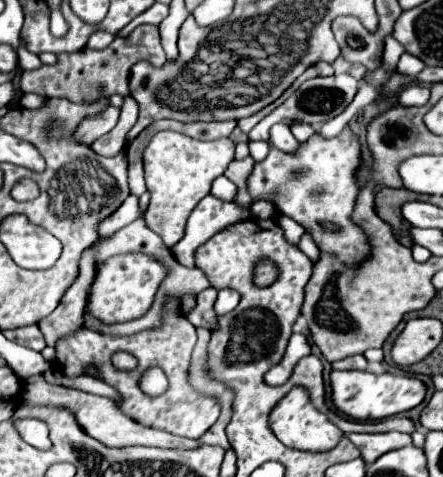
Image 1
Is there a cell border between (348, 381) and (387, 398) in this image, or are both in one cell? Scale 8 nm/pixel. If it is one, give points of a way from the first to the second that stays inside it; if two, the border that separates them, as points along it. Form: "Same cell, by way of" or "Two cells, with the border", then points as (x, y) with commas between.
Same cell, by way of (369, 393), (379, 400)

